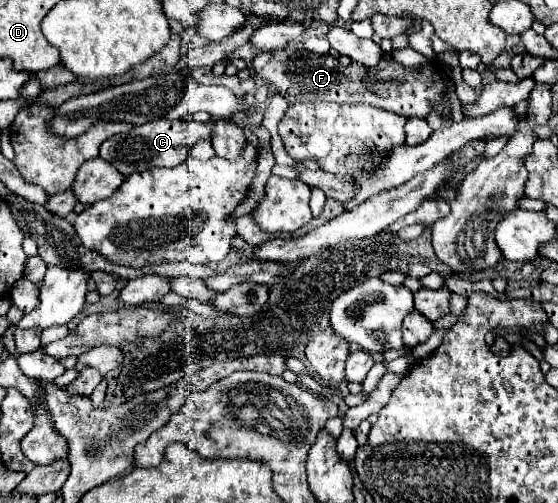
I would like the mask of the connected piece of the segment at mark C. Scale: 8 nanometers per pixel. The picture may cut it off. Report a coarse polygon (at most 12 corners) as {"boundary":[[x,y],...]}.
{"boundary":[[156,120],[102,142],[100,158],[130,176],[178,166],[206,124]]}

